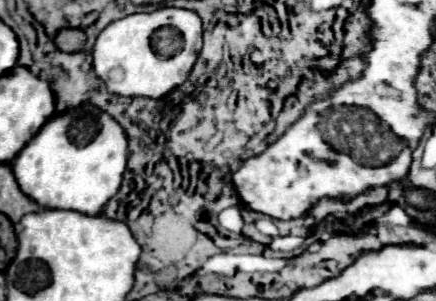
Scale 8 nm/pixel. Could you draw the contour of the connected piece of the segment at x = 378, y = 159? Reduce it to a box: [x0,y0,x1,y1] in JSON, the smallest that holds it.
[317,106,405,168]

